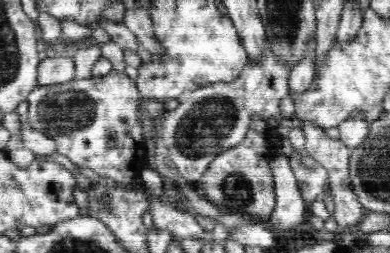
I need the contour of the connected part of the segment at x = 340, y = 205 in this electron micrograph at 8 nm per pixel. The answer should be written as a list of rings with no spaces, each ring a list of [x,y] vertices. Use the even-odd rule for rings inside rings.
[[[308,121],[302,123],[302,131],[305,135],[304,151],[308,152],[312,158],[322,164],[328,173],[328,191],[334,197],[335,203],[333,217],[337,221],[340,231],[355,227],[362,221],[364,213],[362,213],[362,205],[353,191],[349,178],[349,161],[352,155],[352,149],[345,146],[340,139],[331,139],[325,133],[324,129],[321,129],[318,125],[309,124]]]

